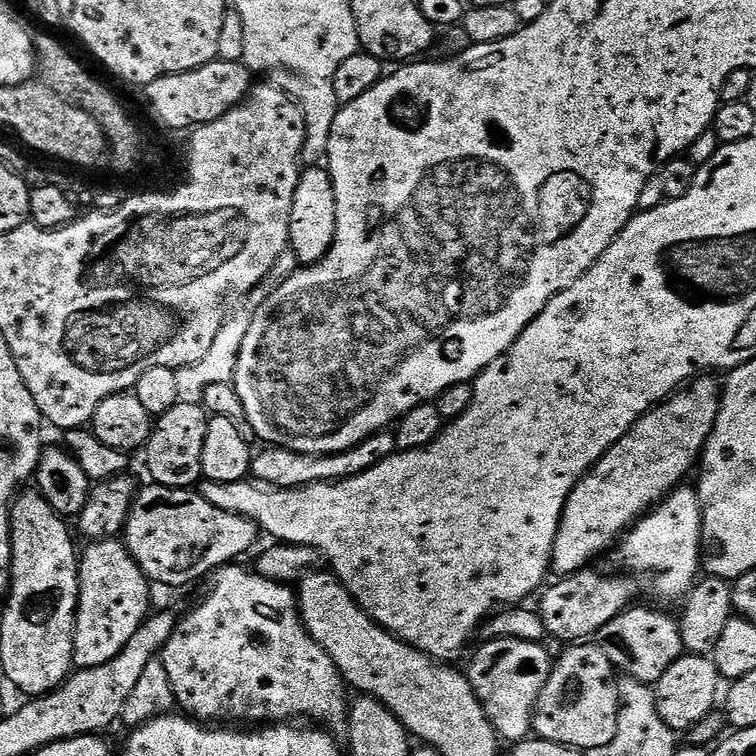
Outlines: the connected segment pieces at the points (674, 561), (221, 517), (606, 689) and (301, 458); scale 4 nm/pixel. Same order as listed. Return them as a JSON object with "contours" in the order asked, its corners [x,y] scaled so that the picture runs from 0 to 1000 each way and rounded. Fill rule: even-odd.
{"contours":[[[[901,643],[892,647],[880,661],[873,663],[861,677],[847,684],[829,704],[825,705],[823,713],[813,721],[812,731],[815,730],[815,741],[821,746],[824,755],[831,759],[841,759],[836,757],[858,757],[864,762],[862,778],[878,794],[894,794],[909,790],[910,784],[915,780],[915,774],[922,771],[923,763],[929,757],[929,710],[926,702],[929,701],[929,680],[926,679],[926,653],[919,644],[910,646],[911,643]]],[[[202,639],[194,644],[181,649],[161,713],[197,769],[243,778],[269,762],[279,763],[298,746],[316,742],[316,735],[325,734],[337,722],[341,700],[324,683],[278,669],[263,649],[251,646],[221,646]]],[[[762,849],[742,865],[730,880],[730,890],[725,893],[722,907],[712,923],[704,940],[704,968],[710,975],[728,981],[751,985],[755,989],[775,992],[775,989],[803,991],[810,983],[820,954],[820,919],[815,911],[817,890],[810,877],[796,865],[796,860],[783,849]]],[[[513,569],[497,571],[456,598],[438,598],[435,603],[402,603],[398,598],[385,598],[377,593],[358,590],[349,590],[345,594],[345,598],[343,594],[335,602],[332,628],[356,646],[403,646],[407,640],[460,635],[464,630],[472,630],[500,616],[500,611],[522,603],[526,597],[522,575]]]]}

